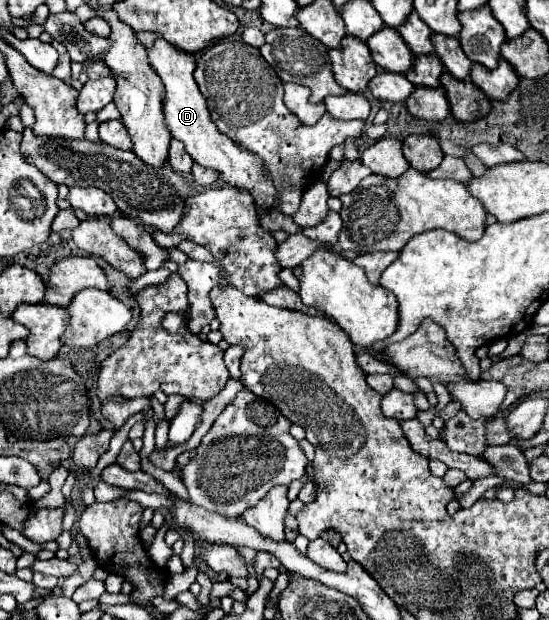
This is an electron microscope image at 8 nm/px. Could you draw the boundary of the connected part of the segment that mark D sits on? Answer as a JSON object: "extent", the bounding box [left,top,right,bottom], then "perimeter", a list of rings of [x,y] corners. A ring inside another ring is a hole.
{"extent":[148,35,278,213],"perimeter":[[[158,35],[154,47],[148,51],[148,61],[150,61],[152,69],[160,75],[160,79],[166,87],[166,95],[164,95],[166,119],[164,121],[166,121],[170,135],[184,143],[186,151],[190,153],[190,157],[196,163],[220,173],[224,183],[228,183],[240,191],[248,191],[254,197],[256,209],[260,209],[264,213],[272,211],[274,205],[278,203],[278,193],[274,191],[274,185],[270,183],[270,175],[266,175],[266,169],[262,169],[262,161],[254,153],[250,153],[248,149],[240,147],[236,141],[232,141],[230,137],[220,133],[218,127],[214,125],[214,121],[210,119],[206,99],[200,93],[200,89],[194,81],[194,75],[192,75],[196,69],[194,55],[176,51],[170,43],[166,43],[166,39],[162,39],[162,35]]]}

